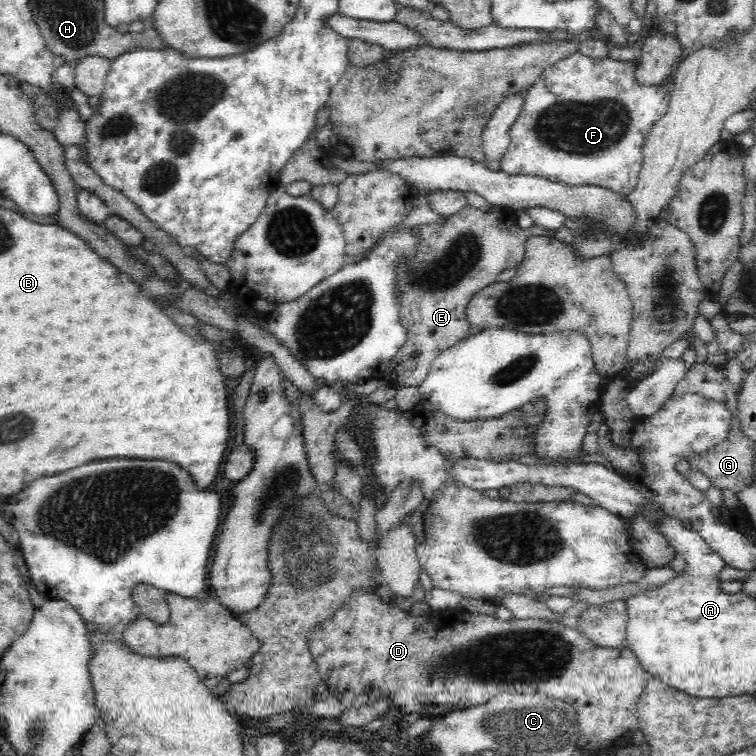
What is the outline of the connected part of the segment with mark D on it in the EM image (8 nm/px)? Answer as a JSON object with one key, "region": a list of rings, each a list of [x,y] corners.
{"region":[[[352,592],[351,597],[347,600],[347,603],[343,607],[340,607],[332,616],[331,619],[324,620],[323,623],[316,624],[316,628],[313,630],[308,638],[309,652],[313,656],[313,660],[317,663],[317,674],[321,676],[321,680],[325,682],[330,688],[336,688],[338,693],[344,692],[344,690],[352,690],[354,694],[362,694],[362,692],[376,692],[376,694],[387,694],[392,692],[394,694],[394,710],[400,708],[402,712],[420,712],[420,717],[426,719],[435,719],[436,717],[442,717],[448,713],[454,711],[461,711],[470,706],[476,706],[478,704],[484,704],[488,702],[493,696],[500,694],[501,692],[516,692],[516,693],[540,693],[548,695],[552,698],[562,700],[572,705],[575,708],[577,719],[580,727],[580,744],[588,744],[588,748],[612,748],[612,746],[627,747],[631,744],[631,738],[639,730],[639,718],[637,715],[637,704],[641,693],[646,688],[646,682],[652,678],[645,668],[642,668],[640,661],[636,658],[636,655],[625,645],[618,648],[606,648],[594,645],[588,637],[582,635],[582,631],[574,627],[566,627],[564,623],[560,621],[549,621],[546,619],[511,619],[509,621],[499,621],[494,615],[488,615],[484,613],[472,613],[468,620],[462,622],[462,612],[456,609],[456,616],[452,618],[452,614],[448,614],[448,610],[444,611],[444,614],[440,614],[440,620],[438,616],[432,618],[432,622],[428,622],[428,618],[414,618],[414,616],[408,616],[404,614],[396,604],[384,604],[380,602],[380,598],[376,594],[366,594],[366,592]]]}

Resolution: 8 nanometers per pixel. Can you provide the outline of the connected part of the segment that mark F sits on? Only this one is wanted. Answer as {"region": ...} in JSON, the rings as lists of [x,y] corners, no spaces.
{"region":[[[575,52],[544,70],[537,82],[526,92],[518,118],[509,130],[510,142],[504,158],[500,161],[501,171],[512,176],[538,176],[552,182],[568,184],[570,186],[596,185],[608,191],[615,192],[620,196],[632,191],[632,188],[635,188],[636,182],[638,182],[638,176],[643,168],[644,138],[650,132],[652,125],[665,115],[665,112],[669,109],[671,100],[671,92],[668,85],[643,86],[636,83],[635,69],[637,66],[638,64],[632,64],[630,61],[621,62],[612,60],[609,57],[592,59],[580,52]]]}

